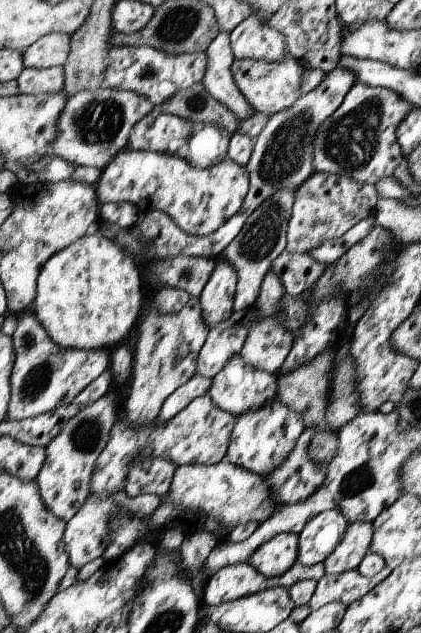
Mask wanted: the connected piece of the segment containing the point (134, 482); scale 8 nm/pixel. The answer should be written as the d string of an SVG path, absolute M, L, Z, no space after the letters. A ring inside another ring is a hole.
M166 457L134 458L125 489L129 497L153 493L167 497L178 466Z

